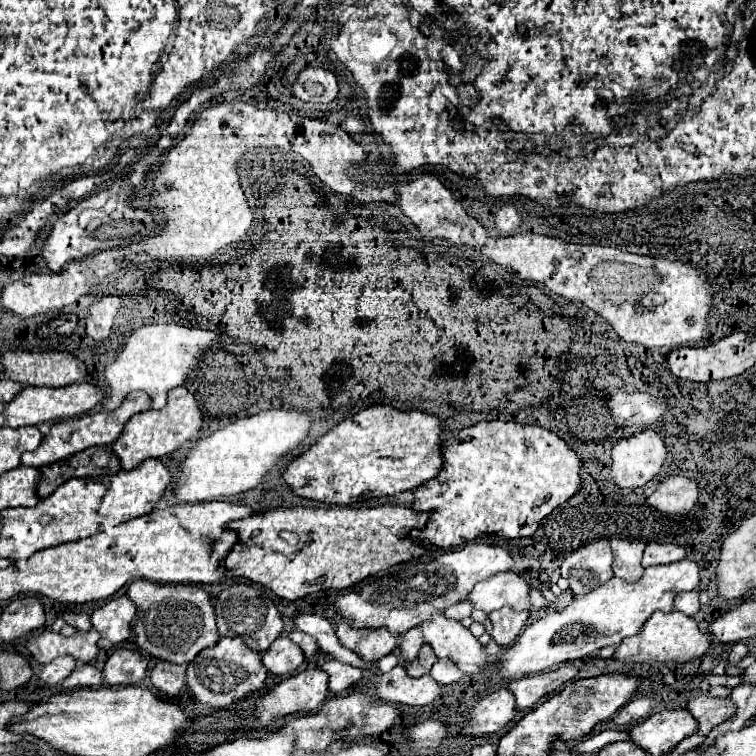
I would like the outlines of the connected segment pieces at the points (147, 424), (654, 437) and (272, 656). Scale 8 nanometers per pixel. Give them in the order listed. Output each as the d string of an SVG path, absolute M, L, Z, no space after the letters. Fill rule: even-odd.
M179 387L179 389L171 389L171 393L167 393L167 405L161 411L149 409L139 415L133 415L125 423L121 437L111 447L121 461L121 467L125 471L129 471L129 469L135 469L135 465L139 465L145 459L159 459L163 455L177 451L183 443L187 443L193 435L199 433L201 425L203 425L203 413L201 413L195 397L185 387Z
M653 429L621 439L611 453L611 481L623 489L643 487L659 473L665 457L665 443Z
M277 637L263 655L263 665L275 675L293 673L303 661L305 655L301 647L295 645L289 637Z

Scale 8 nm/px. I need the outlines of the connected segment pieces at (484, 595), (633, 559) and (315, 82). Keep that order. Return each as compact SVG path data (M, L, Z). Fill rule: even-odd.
M503 571L495 573L495 577L489 577L475 585L475 589L467 595L467 601L485 613L491 613L495 609L501 609L509 605L515 611L529 611L529 585L527 581L513 573L513 571Z
M611 539L613 549L613 571L615 577L631 583L639 581L643 575L641 555L645 549L643 541L631 541L631 539Z
M305 67L297 75L291 93L305 103L331 103L337 97L339 87L331 71L321 67Z

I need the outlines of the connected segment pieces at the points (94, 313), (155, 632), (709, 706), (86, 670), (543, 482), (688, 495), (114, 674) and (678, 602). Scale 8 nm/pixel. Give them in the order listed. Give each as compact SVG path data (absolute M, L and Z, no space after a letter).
M107 295L97 299L91 307L89 307L89 317L85 319L85 333L95 339L95 341L103 341L109 337L111 333L111 309L117 309L115 305L121 305L121 299L115 295Z
M137 579L135 583L131 583L127 595L137 607L137 617L133 625L135 643L147 655L171 663L191 663L203 649L213 647L219 641L215 609L209 595L201 587L163 585Z
M697 693L689 701L687 709L699 723L697 733L707 735L713 727L717 727L717 723L723 723L725 719L729 719L735 713L735 703L731 703L729 699L717 699L717 697Z
M91 663L77 665L75 671L63 681L63 689L67 691L83 689L83 687L99 687L99 685L101 685L101 671Z
M483 421L483 423L477 423L477 425L465 427L465 429L457 431L455 435L449 435L447 439L443 439L441 455L443 455L443 465L441 465L439 475L435 479L419 485L417 489L413 489L413 503L409 505L415 513L427 513L429 515L425 527L423 529L413 529L409 533L409 537L413 537L415 541L419 541L423 545L435 545L435 547L441 547L441 549L463 545L467 541L477 539L479 535L485 535L485 533L501 535L501 537L509 537L509 539L513 539L513 537L531 537L537 531L541 519L545 515L549 515L557 505L561 505L569 497L573 497L573 491L579 489L579 483L581 483L581 479L579 479L581 461L579 461L577 453L571 451L571 447L563 439L559 439L555 433L551 433L551 431L543 429L543 427L537 427L537 425L519 425L519 423L513 423L513 421Z
M667 477L659 483L655 493L647 497L647 503L667 515L689 513L699 497L699 487L687 477Z
M117 649L105 663L103 677L111 687L139 685L147 675L147 659L133 649Z
M687 591L687 593L679 593L675 597L675 609L685 613L685 615L695 615L699 611L699 593L697 591Z

